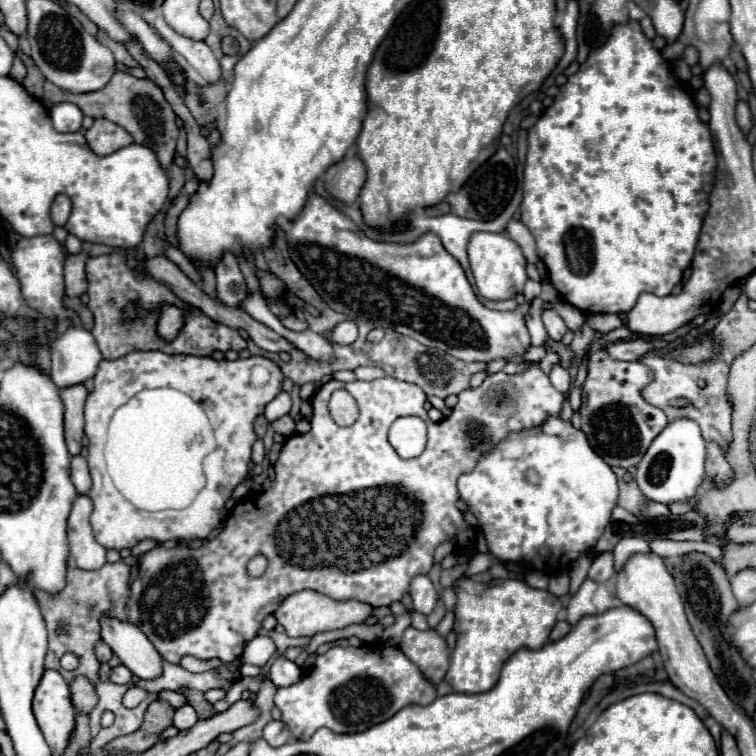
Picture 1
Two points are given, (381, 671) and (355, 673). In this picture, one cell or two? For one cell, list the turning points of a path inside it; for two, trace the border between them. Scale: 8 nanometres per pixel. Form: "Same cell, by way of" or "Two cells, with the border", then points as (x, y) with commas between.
Same cell, by way of (371, 662)

